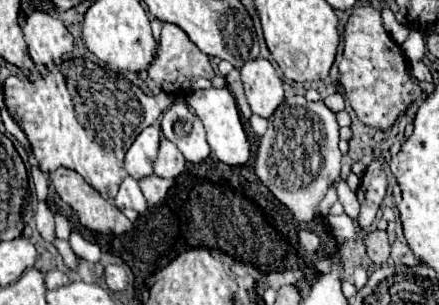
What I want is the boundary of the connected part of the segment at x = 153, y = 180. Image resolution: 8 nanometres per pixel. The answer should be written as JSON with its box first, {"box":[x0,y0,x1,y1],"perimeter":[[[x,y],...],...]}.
{"box":[139,175,171,205],"perimeter":[[[147,175],[143,179],[139,179],[139,187],[147,199],[149,205],[157,205],[163,203],[167,196],[167,191],[171,187],[171,179],[163,179],[159,175]]]}

